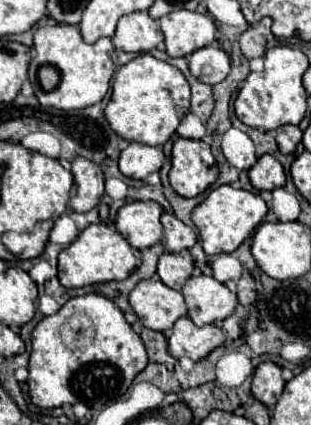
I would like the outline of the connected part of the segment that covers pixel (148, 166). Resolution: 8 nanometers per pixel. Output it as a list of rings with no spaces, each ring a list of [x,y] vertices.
[[[129,143],[119,157],[119,169],[125,177],[145,179],[149,173],[159,171],[165,161],[161,147],[149,147],[143,143]]]

